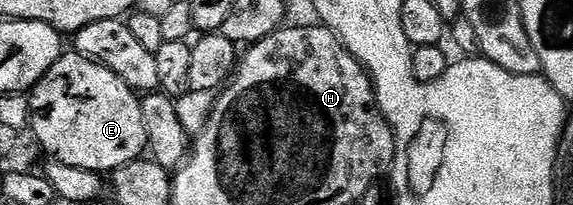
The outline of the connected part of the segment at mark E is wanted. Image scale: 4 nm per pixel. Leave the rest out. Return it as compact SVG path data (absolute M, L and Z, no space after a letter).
M68 52L58 59L54 64L54 68L50 68L50 72L46 72L46 76L42 76L40 83L32 87L28 103L32 109L30 134L37 138L35 141L38 143L39 149L45 155L48 153L47 157L49 159L61 162L62 164L70 164L74 168L86 168L87 170L95 170L97 172L111 172L136 161L137 158L141 157L148 150L146 124L142 124L142 108L140 107L140 98L137 91L128 87L118 76L114 76L114 72L110 72L110 68L100 66L97 62L91 62L88 58L82 57L81 54Z

